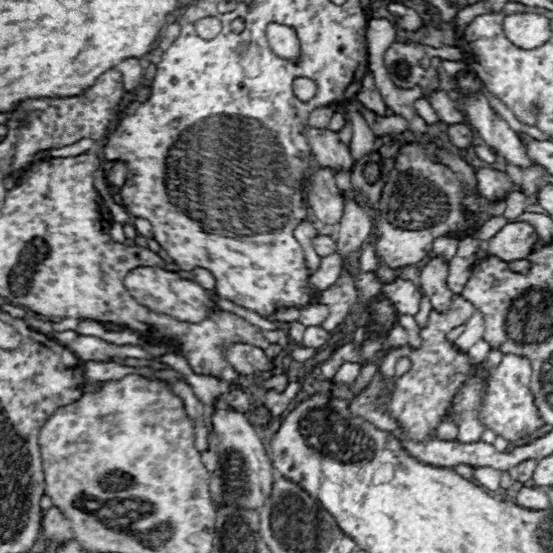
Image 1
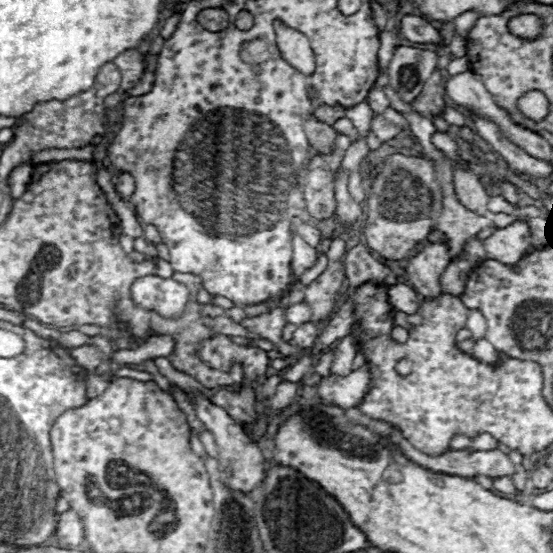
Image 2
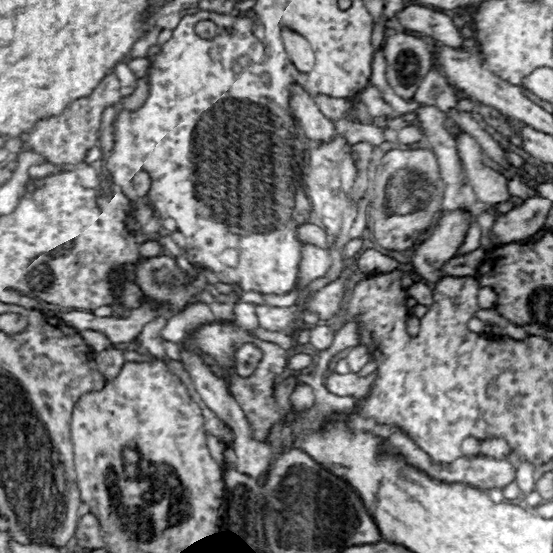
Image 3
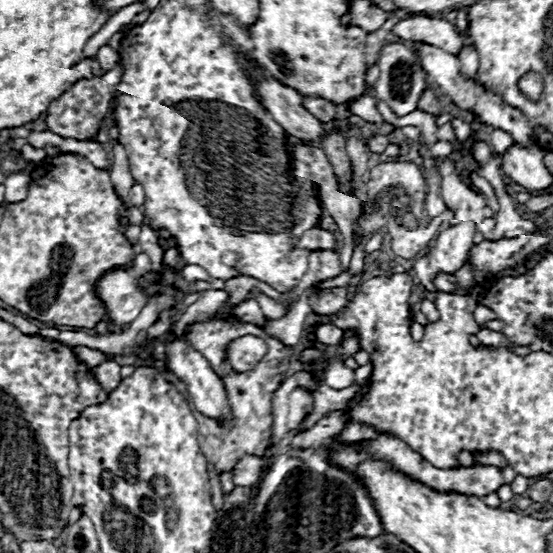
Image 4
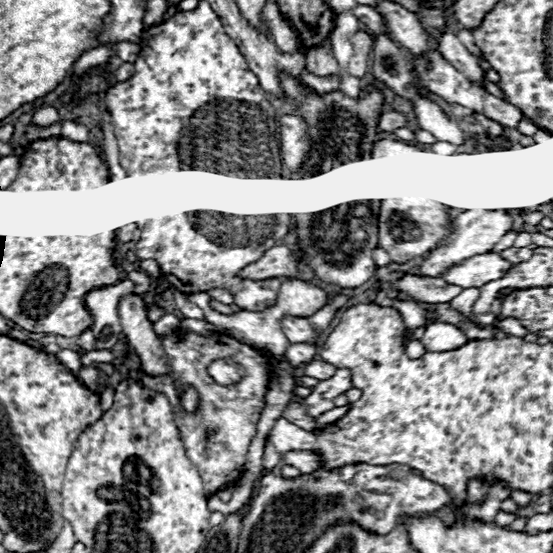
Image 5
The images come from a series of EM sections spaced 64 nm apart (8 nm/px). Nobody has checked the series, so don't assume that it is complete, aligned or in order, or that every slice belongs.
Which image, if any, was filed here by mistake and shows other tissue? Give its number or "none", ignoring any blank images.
none

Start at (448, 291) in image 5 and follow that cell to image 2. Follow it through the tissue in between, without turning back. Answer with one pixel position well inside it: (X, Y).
(453, 281)

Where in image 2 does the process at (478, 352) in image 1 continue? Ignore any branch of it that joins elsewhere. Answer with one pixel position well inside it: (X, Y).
(484, 351)

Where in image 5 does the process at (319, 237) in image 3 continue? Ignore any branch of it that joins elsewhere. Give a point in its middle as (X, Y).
(278, 261)

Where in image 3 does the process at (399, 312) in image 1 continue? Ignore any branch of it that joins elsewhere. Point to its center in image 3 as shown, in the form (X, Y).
(421, 293)

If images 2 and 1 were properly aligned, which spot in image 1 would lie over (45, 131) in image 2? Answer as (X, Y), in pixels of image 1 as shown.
(41, 128)

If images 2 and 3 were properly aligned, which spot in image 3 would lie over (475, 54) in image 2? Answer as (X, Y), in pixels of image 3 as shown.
(481, 33)

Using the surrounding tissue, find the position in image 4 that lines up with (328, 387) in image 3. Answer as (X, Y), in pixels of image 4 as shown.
(329, 382)

